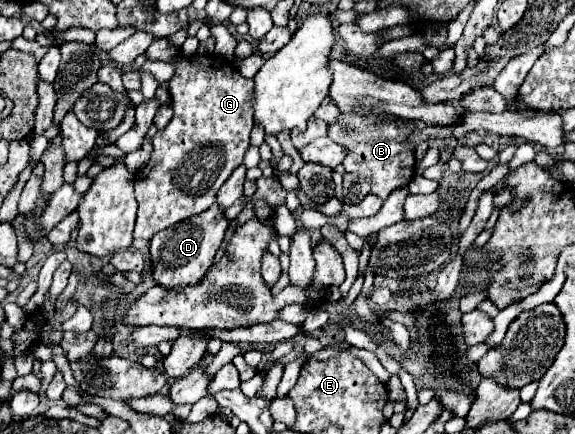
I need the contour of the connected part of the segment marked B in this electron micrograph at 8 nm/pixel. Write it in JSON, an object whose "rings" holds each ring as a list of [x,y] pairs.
{"rings":[[[340,112],[338,120],[328,126],[328,138],[346,148],[342,166],[346,172],[372,180],[372,194],[386,200],[396,188],[404,188],[416,174],[416,146],[410,142],[416,126],[394,126],[390,114],[356,114]]]}

